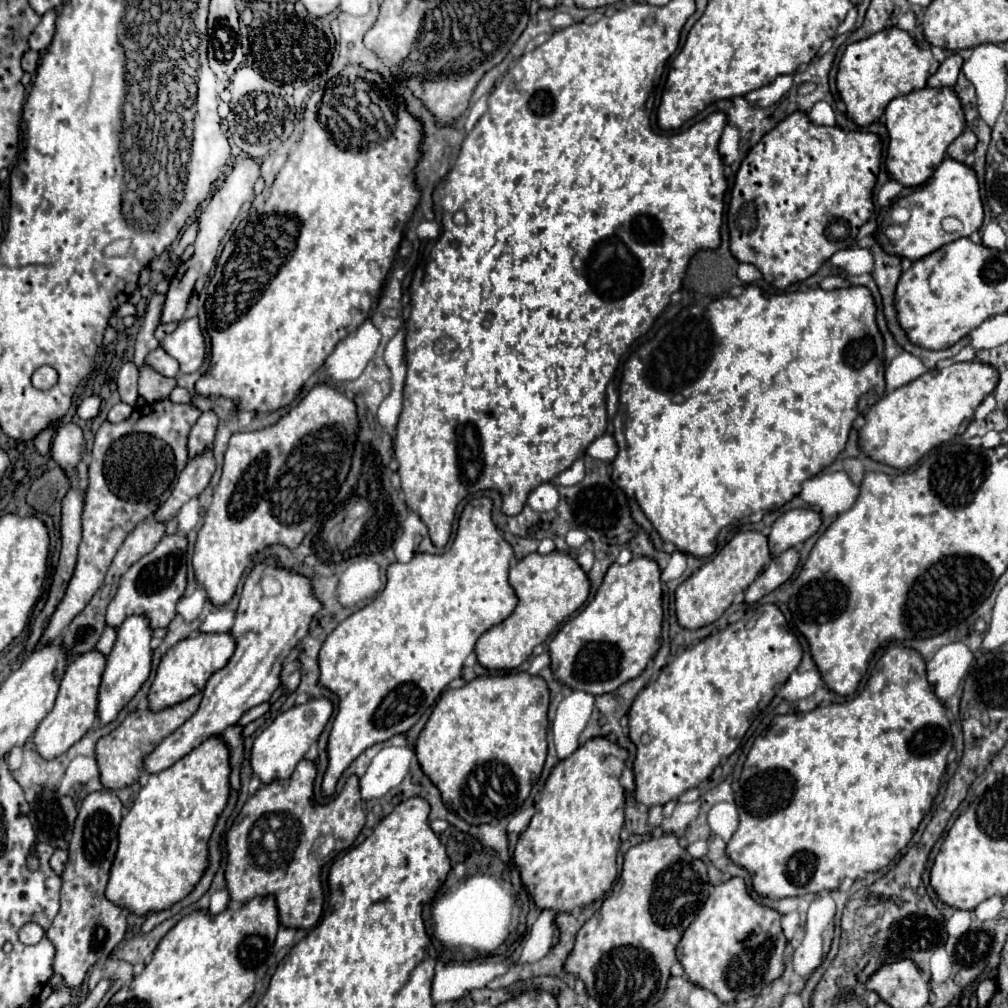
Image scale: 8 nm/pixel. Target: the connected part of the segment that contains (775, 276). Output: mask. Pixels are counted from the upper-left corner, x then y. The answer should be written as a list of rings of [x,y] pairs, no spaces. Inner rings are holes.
[[[794,112],[778,122],[744,158],[736,172],[730,208],[736,214],[744,202],[756,202],[758,226],[756,230],[730,230],[730,252],[740,262],[754,264],[762,276],[776,288],[784,290],[790,284],[802,282],[838,250],[854,244],[858,228],[874,214],[874,186],[880,172],[882,140],[872,132],[844,130],[840,126],[816,126],[808,114]],[[832,220],[846,220],[850,234],[846,240],[832,240],[826,236],[826,226]]]

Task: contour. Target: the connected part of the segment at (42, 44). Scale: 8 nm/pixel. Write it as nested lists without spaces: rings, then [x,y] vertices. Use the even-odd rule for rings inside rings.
[[[50,10],[42,16],[42,22],[34,28],[32,36],[30,36],[30,48],[36,52],[44,52],[48,48],[48,44],[52,42],[54,36],[54,22],[56,22],[56,12]]]

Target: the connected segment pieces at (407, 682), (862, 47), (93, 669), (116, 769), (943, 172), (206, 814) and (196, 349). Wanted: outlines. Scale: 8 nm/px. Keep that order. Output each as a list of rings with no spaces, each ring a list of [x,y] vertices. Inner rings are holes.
[[[488,496],[474,498],[460,516],[458,534],[448,552],[418,552],[406,564],[390,564],[386,588],[368,606],[356,610],[332,630],[320,650],[320,684],[336,692],[340,698],[328,740],[330,762],[322,782],[322,792],[326,796],[336,790],[342,772],[366,748],[410,730],[436,702],[442,690],[462,674],[464,660],[474,650],[480,634],[514,612],[518,598],[514,588],[508,584],[512,556],[512,546],[492,522],[492,500]]]
[[[896,26],[850,44],[840,60],[836,78],[840,98],[846,102],[848,118],[852,118],[858,126],[876,122],[892,98],[924,88],[928,76],[934,72],[934,66],[936,60],[932,52],[926,46],[920,46],[906,30]]]
[[[92,650],[92,652],[86,652],[84,656],[78,656],[66,668],[66,674],[60,682],[60,692],[58,692],[56,704],[36,730],[36,750],[42,758],[52,760],[52,758],[64,754],[72,744],[76,744],[92,728],[92,724],[96,720],[98,688],[100,688],[104,668],[106,668],[106,656],[98,650]]]
[[[194,694],[190,700],[174,704],[170,708],[160,710],[160,712],[152,712],[150,708],[134,710],[122,720],[122,724],[116,730],[102,736],[96,742],[96,762],[98,762],[98,768],[100,768],[102,786],[106,790],[120,790],[120,788],[136,782],[140,772],[142,772],[144,756],[150,754],[176,728],[180,728],[196,712],[196,708],[200,706],[200,700],[202,700],[202,694]]]
[[[946,156],[942,160],[942,164],[934,170],[934,174],[926,180],[926,184],[914,188],[912,194],[904,196],[896,202],[898,202],[898,206],[902,206],[910,212],[910,220],[906,224],[902,224],[902,230],[904,230],[902,238],[898,238],[898,240],[882,238],[880,244],[884,246],[886,252],[896,254],[900,258],[910,258],[910,260],[920,260],[956,238],[970,236],[972,232],[976,232],[982,226],[982,218],[984,218],[984,204],[980,200],[980,186],[978,186],[976,172],[966,164],[952,160],[950,156]],[[948,216],[954,216],[964,224],[962,232],[956,232],[956,234],[944,232],[942,220]]]
[[[210,736],[188,756],[178,760],[174,766],[152,774],[142,786],[140,794],[134,800],[132,810],[122,818],[118,834],[118,852],[110,870],[110,880],[106,888],[108,900],[120,904],[122,908],[132,910],[138,916],[146,912],[160,912],[172,904],[186,898],[208,868],[208,840],[214,832],[220,812],[224,810],[230,794],[230,748],[220,736]]]
[[[196,316],[182,320],[178,328],[168,334],[160,344],[172,358],[180,362],[182,374],[192,374],[204,364],[206,342]]]

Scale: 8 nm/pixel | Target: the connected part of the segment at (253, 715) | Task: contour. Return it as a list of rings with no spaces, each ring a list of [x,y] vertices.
[[[265,702],[262,703],[259,706],[256,706],[250,710],[248,710],[242,718],[238,721],[238,724],[240,724],[242,727],[245,727],[250,722],[256,720],[257,718],[263,716],[265,713],[267,713],[270,709],[270,703]]]

